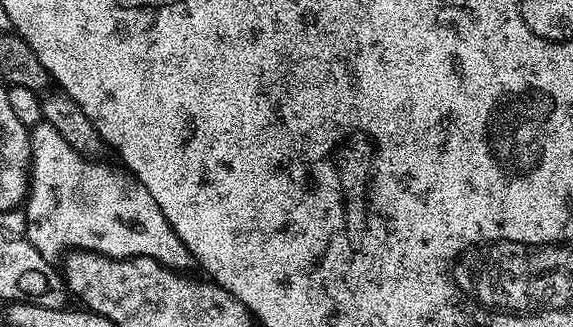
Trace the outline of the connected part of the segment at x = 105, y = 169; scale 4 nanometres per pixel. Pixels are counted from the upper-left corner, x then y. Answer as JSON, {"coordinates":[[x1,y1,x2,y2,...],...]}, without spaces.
{"coordinates":[[44,120,37,122,36,125,30,127,29,131,30,189,25,202,25,214,27,220,24,235,26,241,30,242,45,259,54,261,56,259,55,256,58,253,59,256,64,250,74,249,91,250,107,255,107,250,105,250,105,230,115,230,115,220,147,220,147,216,163,216,162,209,159,208,159,204,156,203,155,199,151,197,151,192,143,189,133,175,124,172,119,166,117,168,103,162,95,162,93,164,87,162,84,159,86,157,81,155,80,151,71,148,71,144,68,144,67,140,64,140,63,136,59,135,59,132,55,131,55,128,52,128,51,124,47,124]]}

